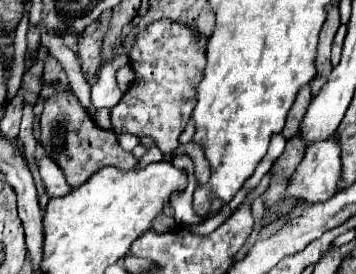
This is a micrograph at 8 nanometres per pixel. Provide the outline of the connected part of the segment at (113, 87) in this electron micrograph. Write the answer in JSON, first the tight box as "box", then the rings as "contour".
{"box":[92,56,128,108],"contour":[[[116,56],[110,58],[102,70],[98,72],[98,82],[96,86],[92,86],[92,106],[94,108],[112,108],[120,102],[122,98],[122,90],[116,84],[116,70],[118,70],[118,62],[116,60],[128,60],[128,56]]]}

